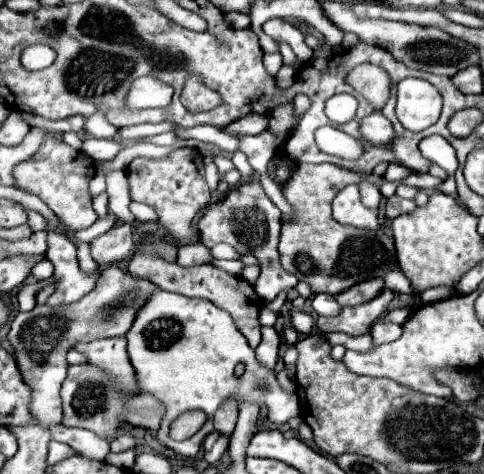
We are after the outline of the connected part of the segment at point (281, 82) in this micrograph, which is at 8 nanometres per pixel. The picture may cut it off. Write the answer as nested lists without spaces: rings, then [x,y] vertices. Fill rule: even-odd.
[[[282,66],[274,80],[276,80],[276,86],[278,86],[278,88],[286,90],[286,88],[290,88],[290,86],[294,84],[294,80],[296,80],[296,70],[294,70],[292,66]]]

